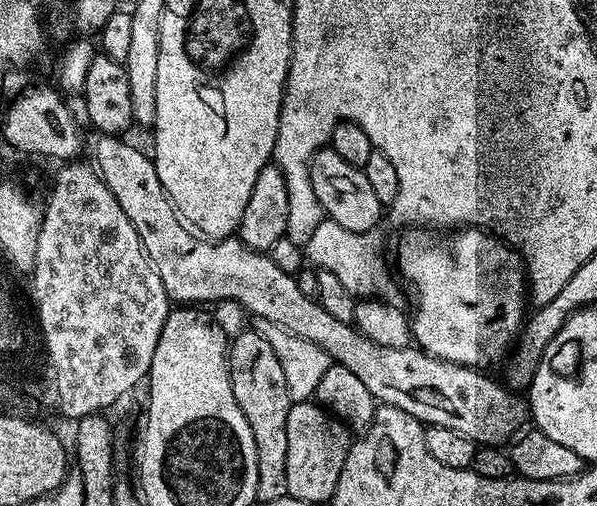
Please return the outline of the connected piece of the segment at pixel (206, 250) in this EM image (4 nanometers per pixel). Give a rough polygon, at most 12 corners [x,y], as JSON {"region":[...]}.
{"region":[[92,158],[174,304],[220,299],[319,345],[378,404],[478,445],[526,400],[331,317],[268,254],[191,233],[152,158]]}

